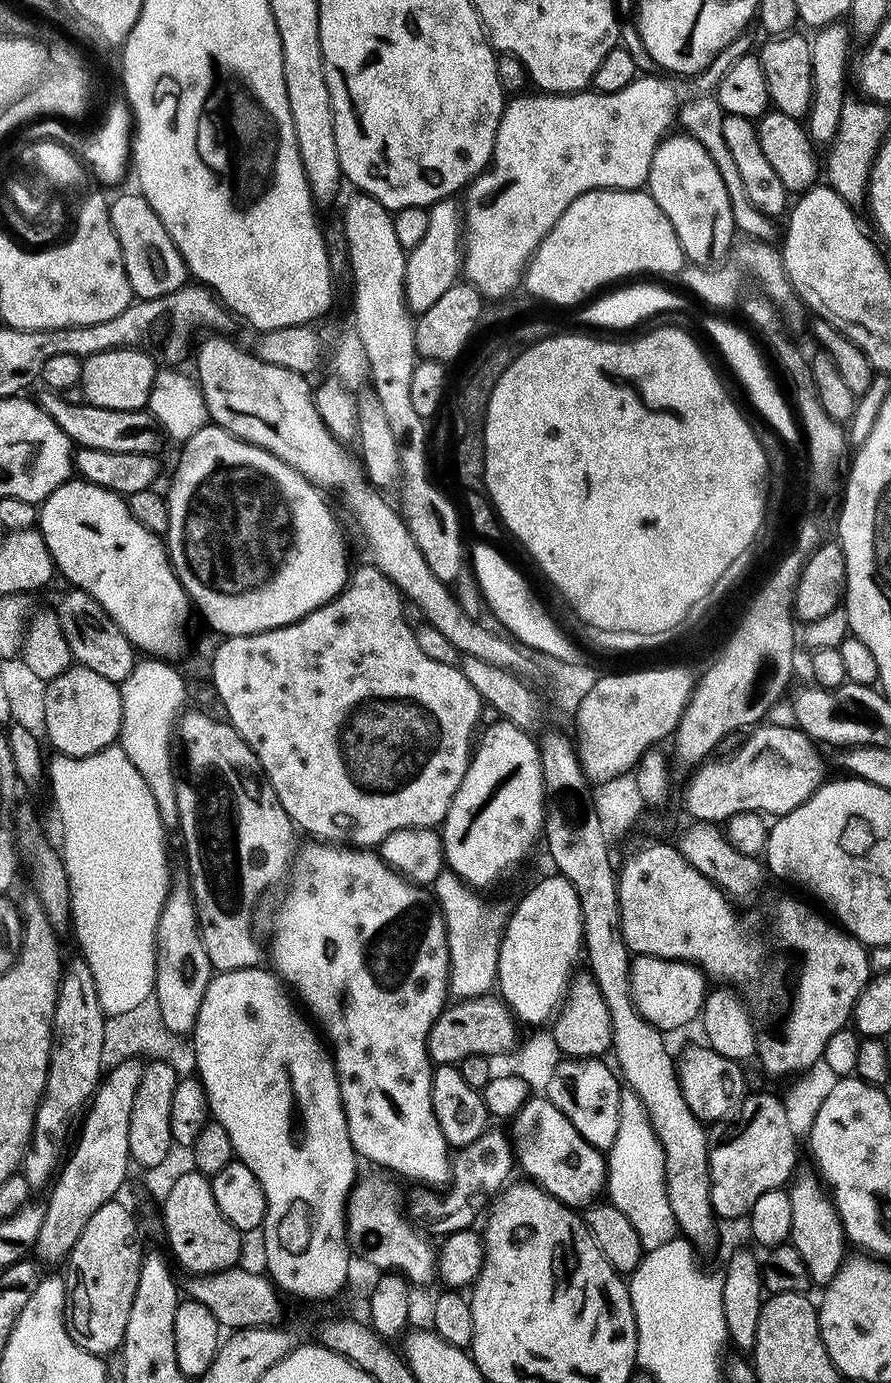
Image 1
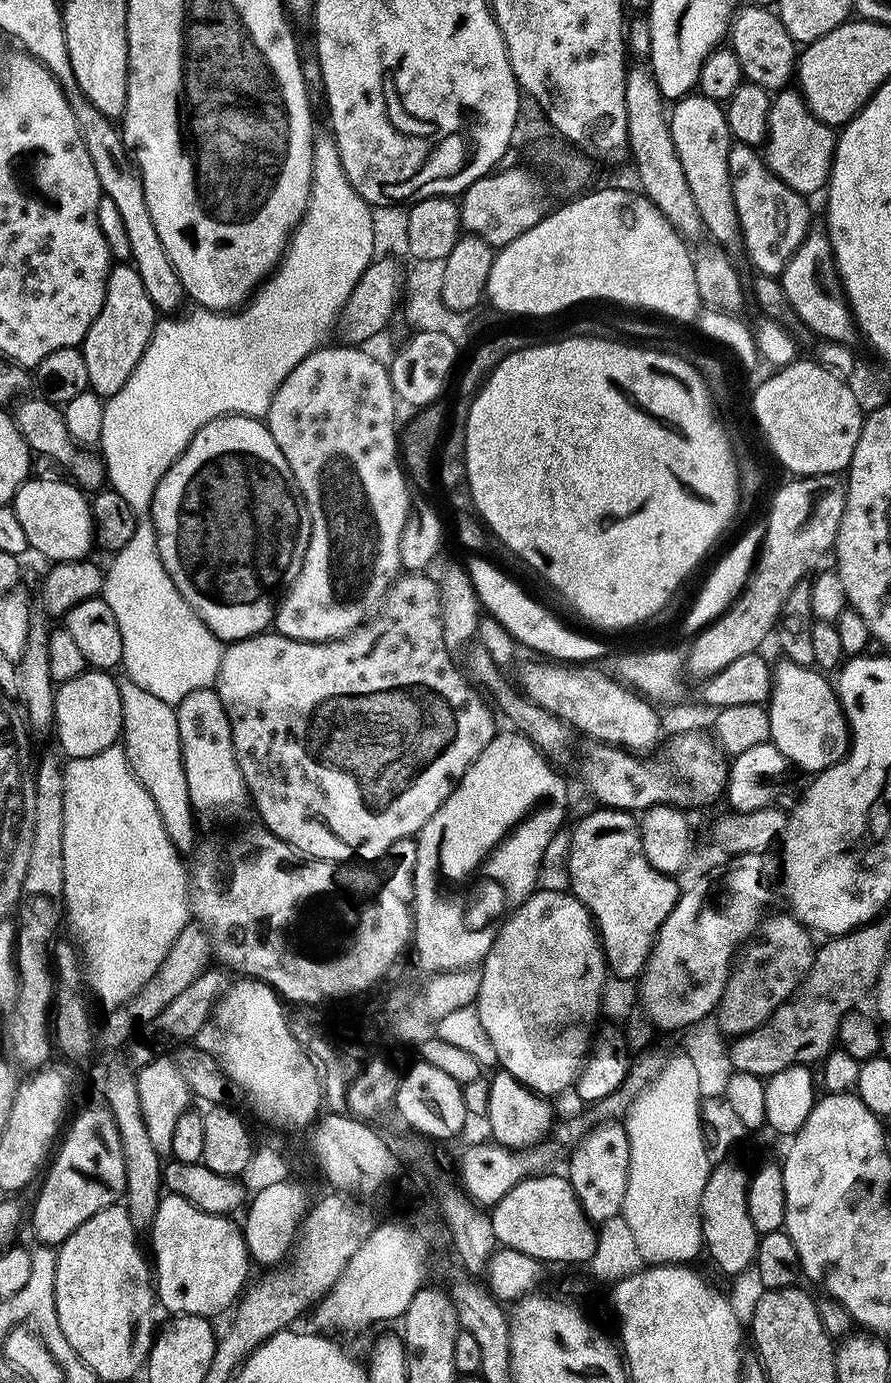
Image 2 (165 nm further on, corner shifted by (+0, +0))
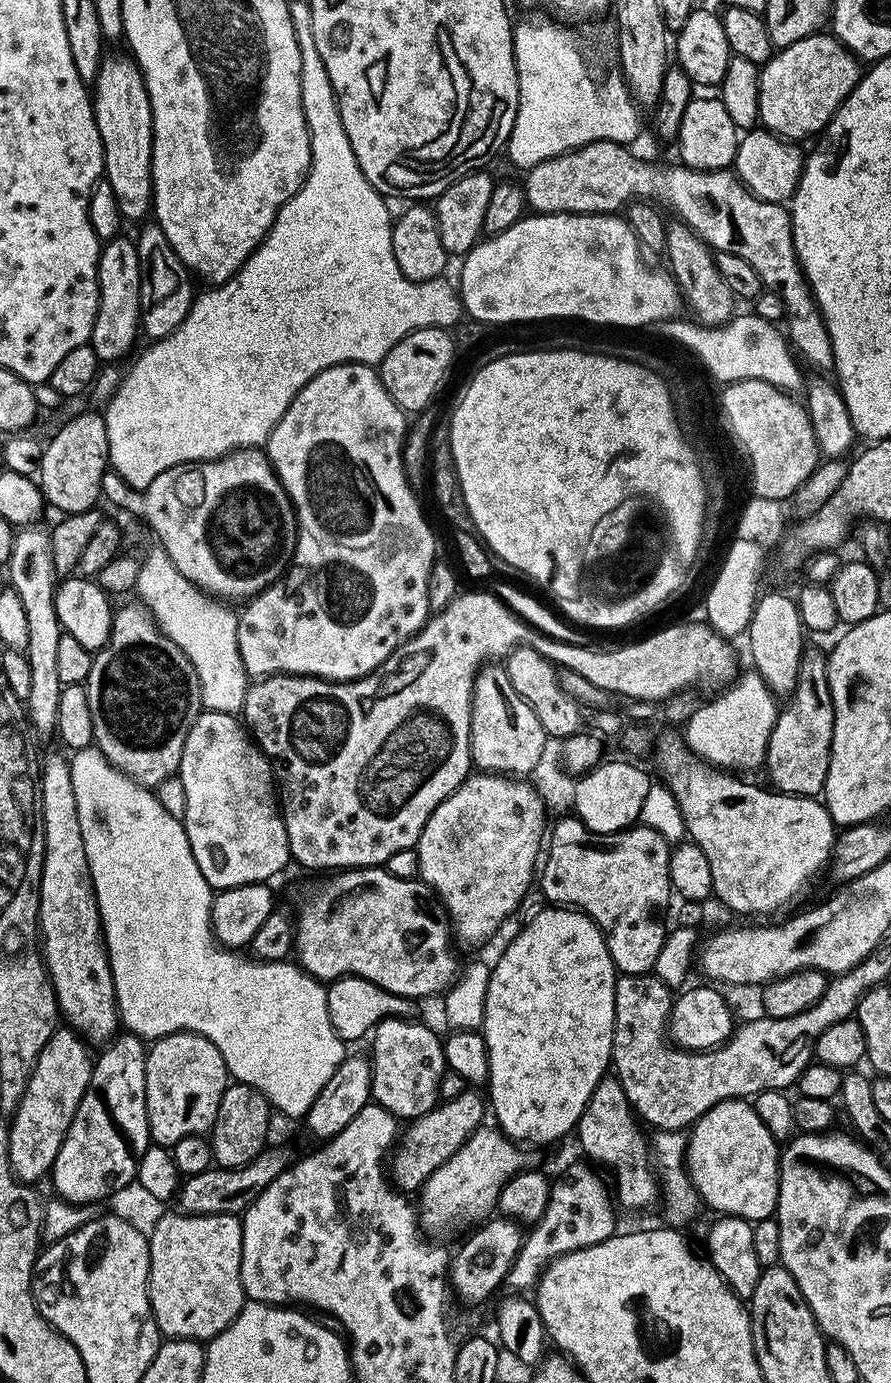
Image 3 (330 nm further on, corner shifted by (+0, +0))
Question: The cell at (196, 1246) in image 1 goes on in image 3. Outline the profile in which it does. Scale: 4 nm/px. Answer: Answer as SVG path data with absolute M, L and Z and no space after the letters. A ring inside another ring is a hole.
M232 1214L175 1215L161 1217L148 1236L152 1319L165 1337L207 1342L226 1330L246 1303L240 1281L244 1229Z

